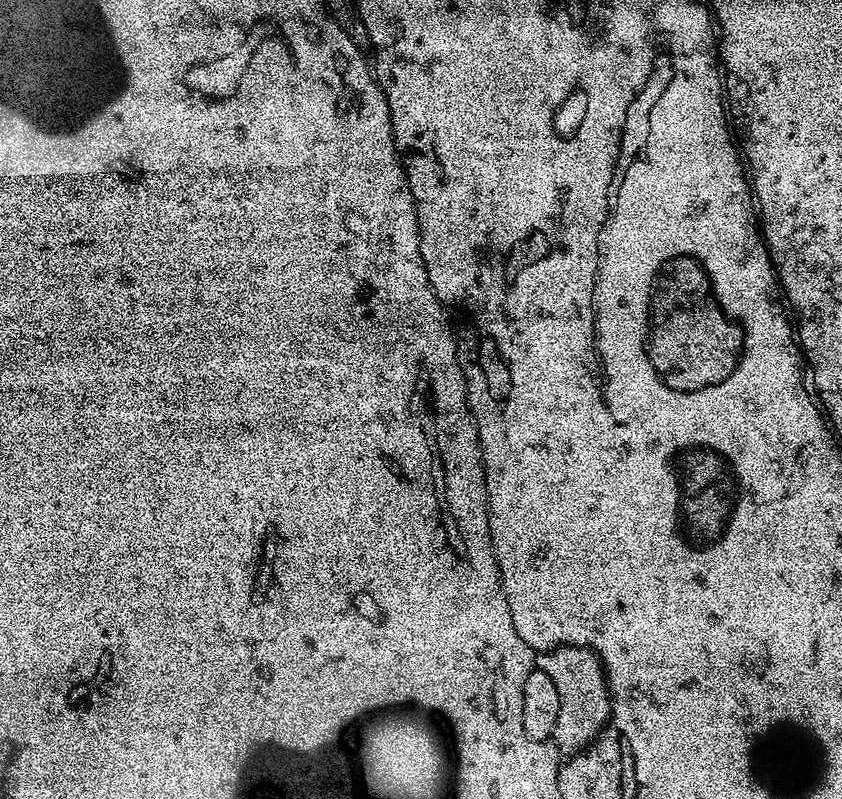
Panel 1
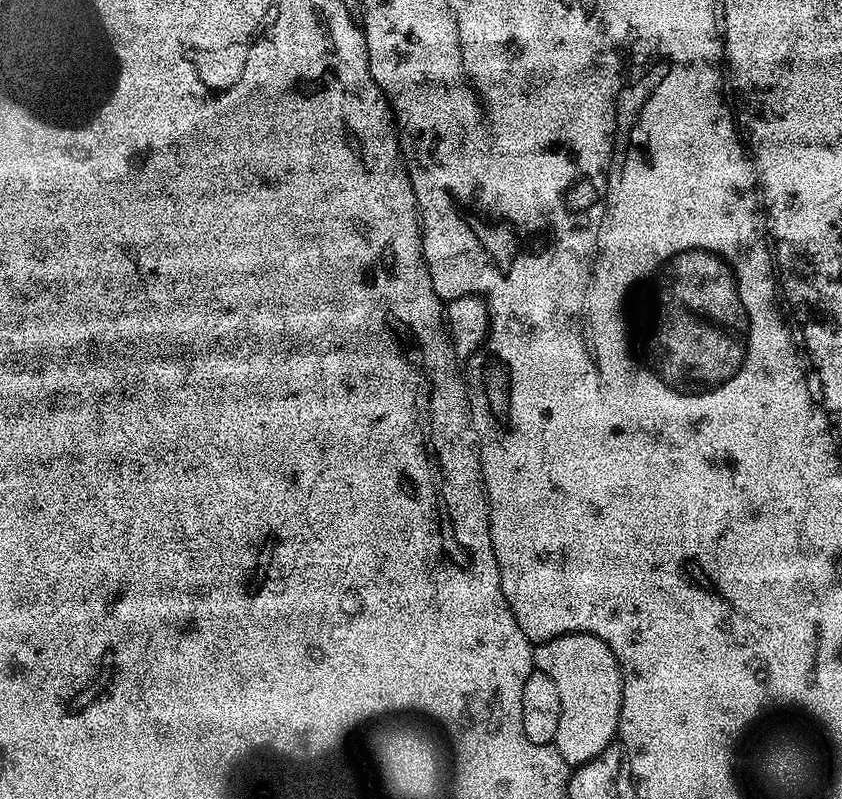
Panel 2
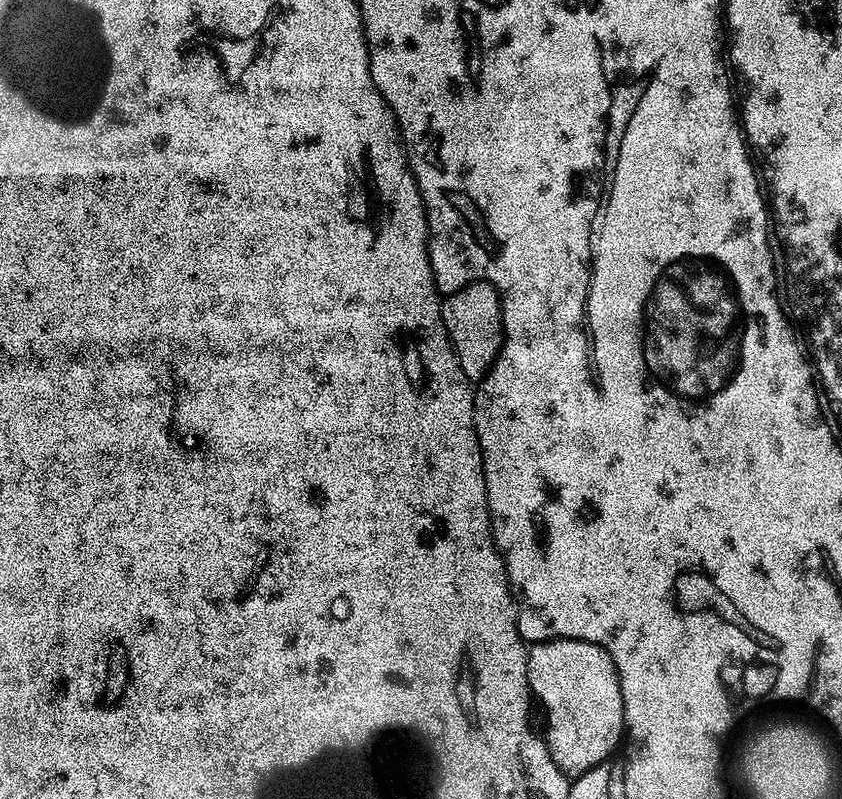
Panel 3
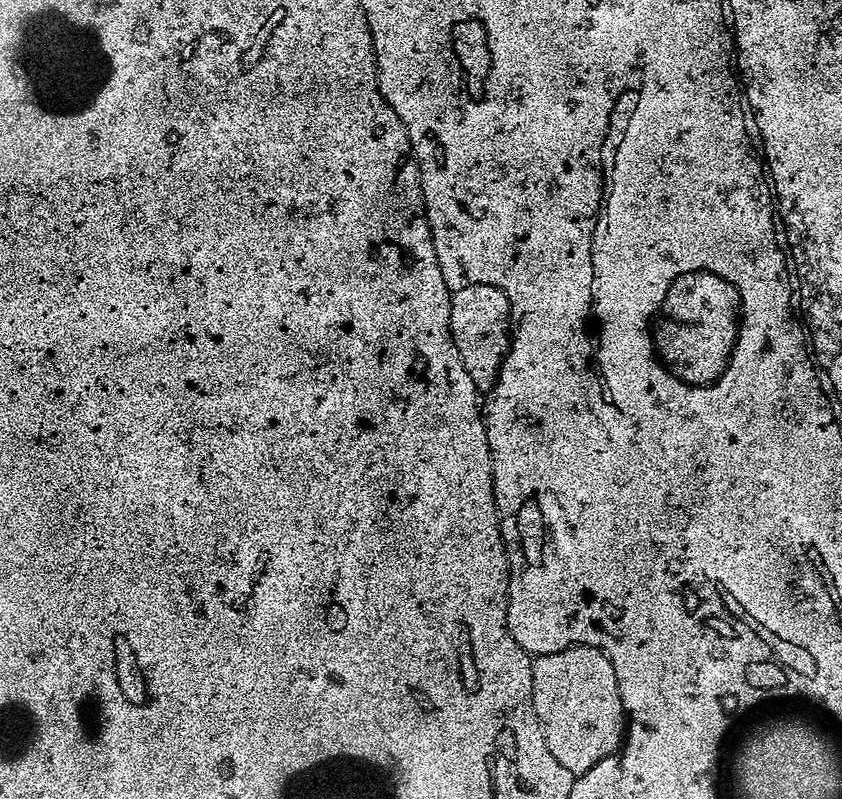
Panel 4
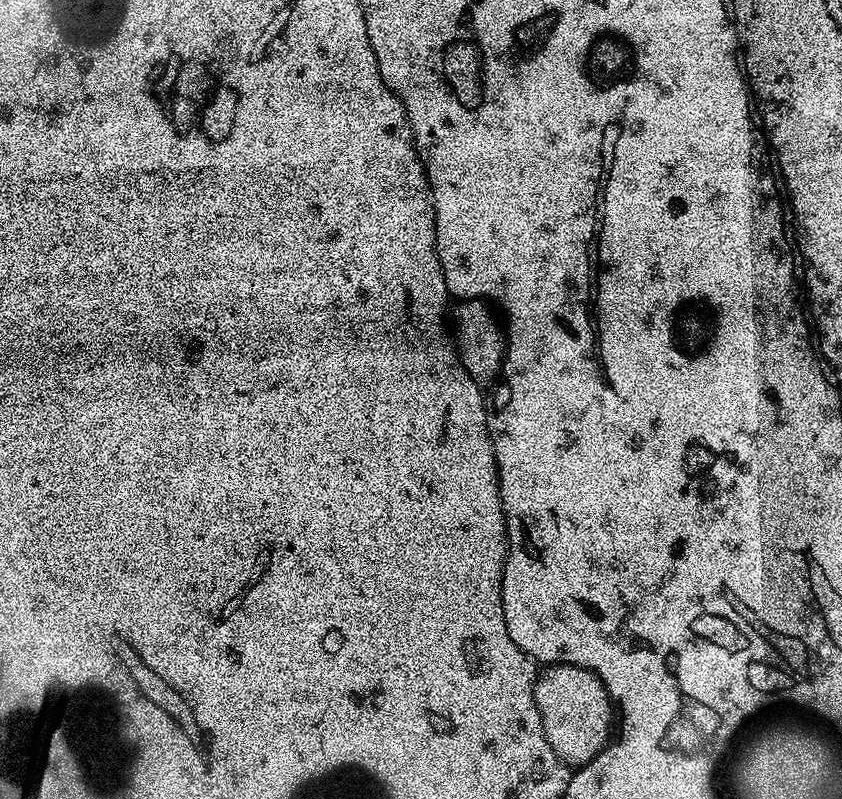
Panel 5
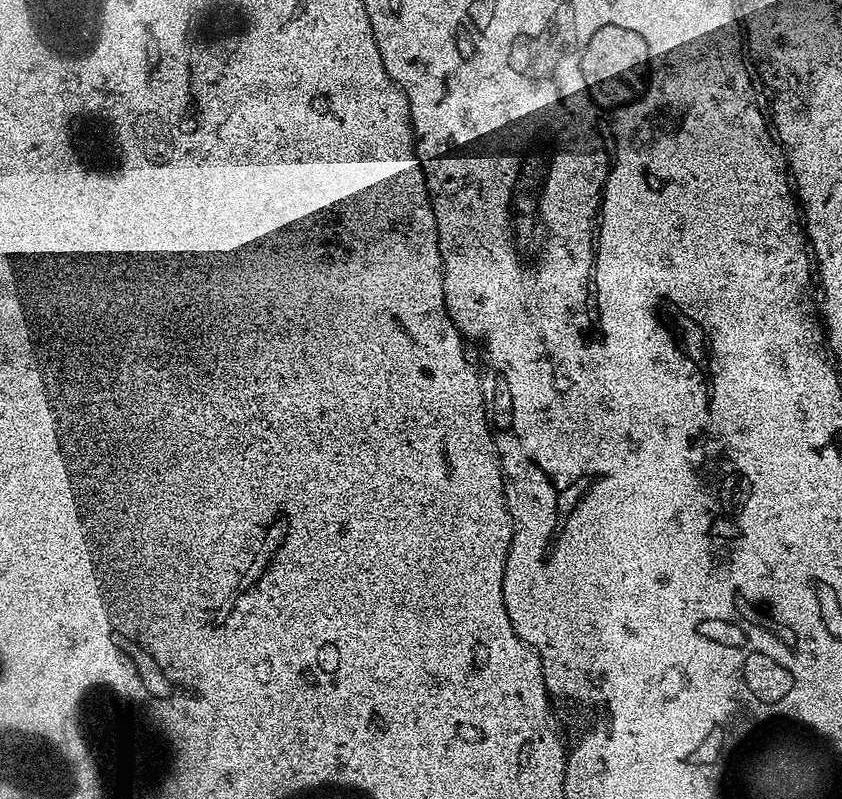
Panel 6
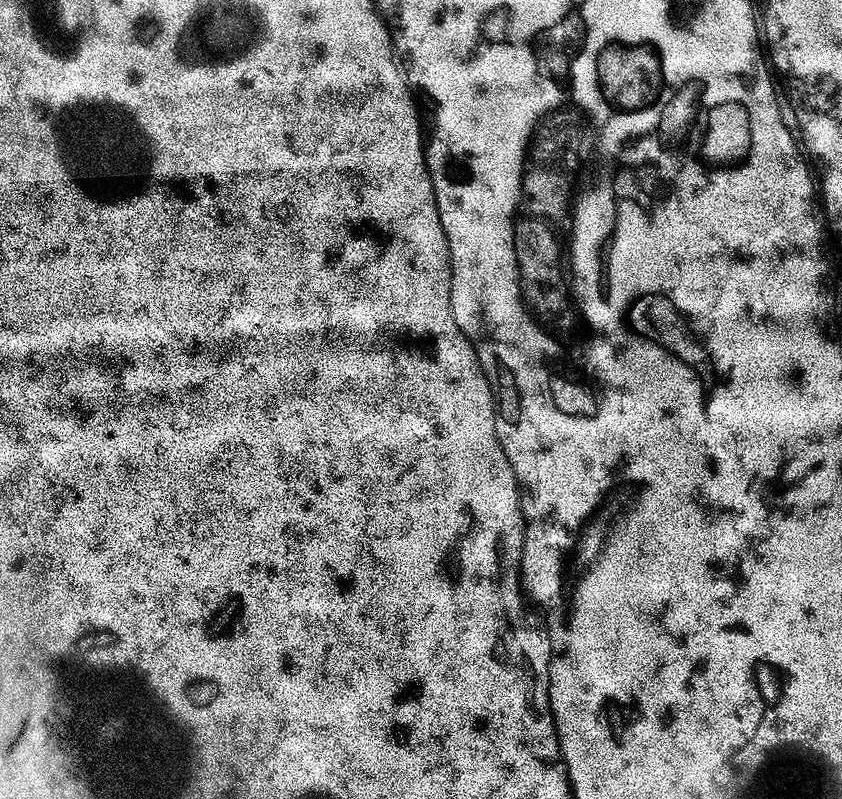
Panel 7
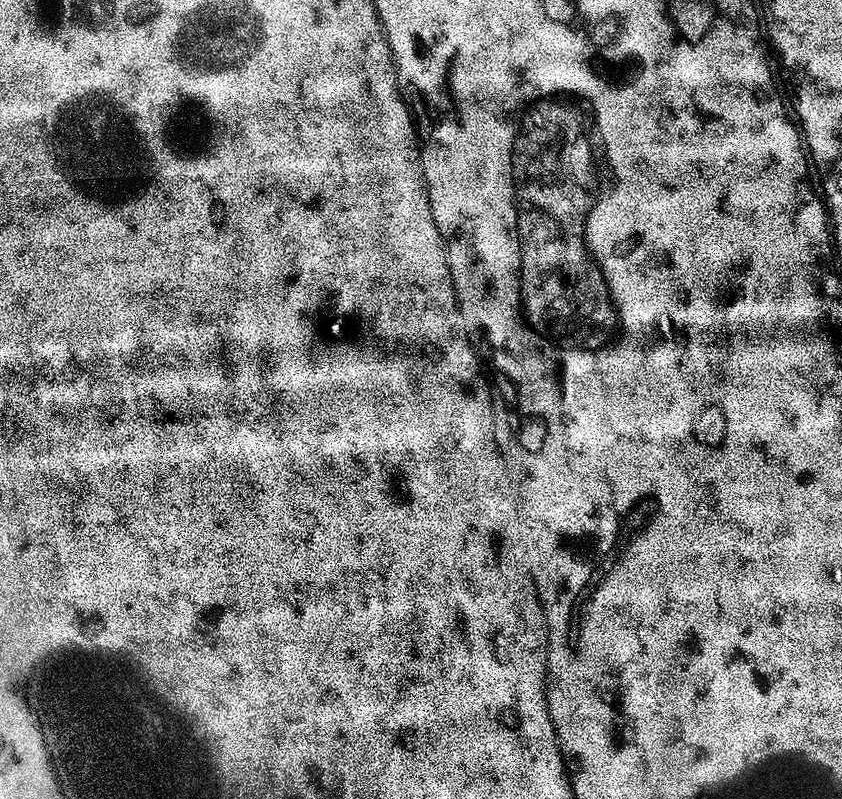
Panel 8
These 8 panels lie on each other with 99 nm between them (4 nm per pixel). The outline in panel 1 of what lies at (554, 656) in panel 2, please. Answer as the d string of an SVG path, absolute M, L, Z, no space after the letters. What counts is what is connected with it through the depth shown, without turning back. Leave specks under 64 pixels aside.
M564 645L539 652L535 655L534 664L546 672L558 692L559 710L553 744L568 756L581 751L603 731L611 716L611 695L603 664L597 654L584 645Z

